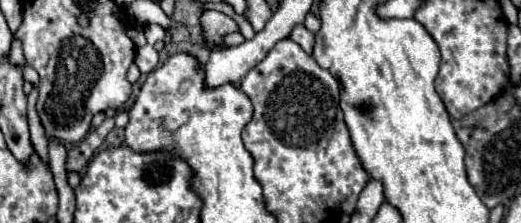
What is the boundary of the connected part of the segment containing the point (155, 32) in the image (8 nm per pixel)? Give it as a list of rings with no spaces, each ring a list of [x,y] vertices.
[[[145,24],[143,26],[143,32],[145,32],[145,38],[149,44],[155,44],[157,40],[163,40],[165,38],[165,28],[159,26],[159,24]]]

